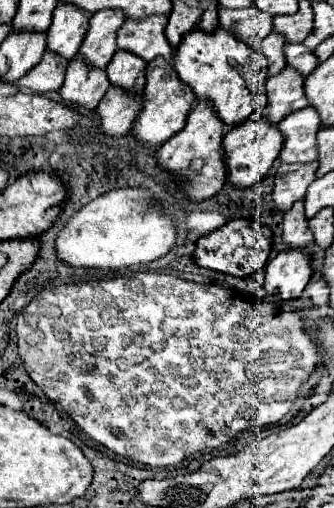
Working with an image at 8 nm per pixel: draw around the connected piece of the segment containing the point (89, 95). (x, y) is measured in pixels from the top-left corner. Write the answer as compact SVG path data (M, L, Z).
M76 54L68 64L66 80L60 88L60 96L80 106L96 108L108 88L110 82L106 72L94 70L94 66L86 66L86 60L80 54Z

